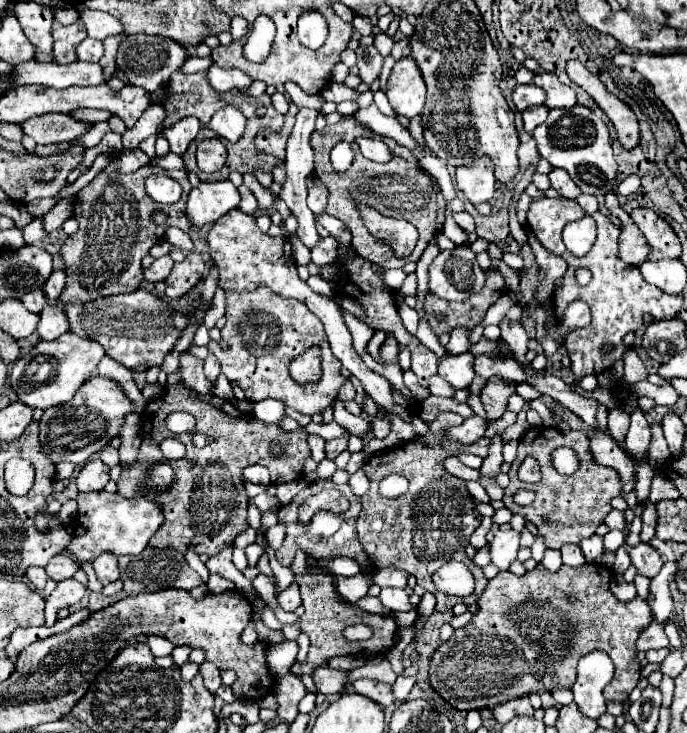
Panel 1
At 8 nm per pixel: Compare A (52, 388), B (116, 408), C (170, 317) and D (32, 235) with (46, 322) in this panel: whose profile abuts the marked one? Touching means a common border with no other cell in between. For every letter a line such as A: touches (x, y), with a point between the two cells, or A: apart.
A: touches (55, 339)
B: apart
C: touches (67, 318)
D: apart

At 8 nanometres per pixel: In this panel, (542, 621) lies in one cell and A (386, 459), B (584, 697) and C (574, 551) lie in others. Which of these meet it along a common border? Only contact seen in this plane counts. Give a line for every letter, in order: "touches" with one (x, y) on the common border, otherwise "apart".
A: touches (482, 591)
B: touches (612, 663)
C: touches (573, 565)

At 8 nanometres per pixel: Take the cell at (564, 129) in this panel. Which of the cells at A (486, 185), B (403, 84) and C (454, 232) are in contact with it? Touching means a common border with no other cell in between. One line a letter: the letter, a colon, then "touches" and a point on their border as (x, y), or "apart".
A: apart
B: apart
C: apart

